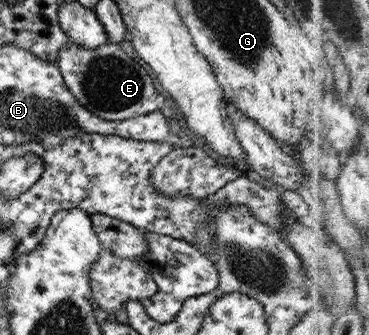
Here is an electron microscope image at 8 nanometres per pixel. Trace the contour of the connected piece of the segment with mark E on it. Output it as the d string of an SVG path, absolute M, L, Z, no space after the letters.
M108 39L91 50L69 41L57 53L56 66L75 100L85 110L106 121L127 120L140 114L159 111L165 102L165 98L155 91L149 70L134 62Z

